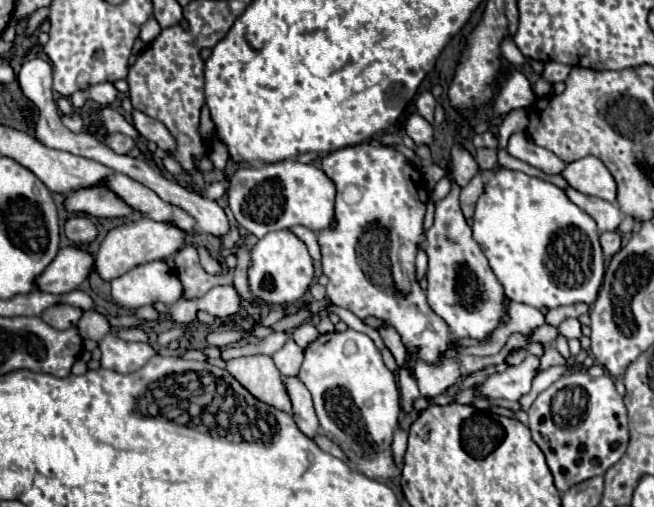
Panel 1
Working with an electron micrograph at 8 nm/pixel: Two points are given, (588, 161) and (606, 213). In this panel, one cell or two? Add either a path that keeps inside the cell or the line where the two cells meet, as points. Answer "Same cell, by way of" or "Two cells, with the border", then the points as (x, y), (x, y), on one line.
Two cells, with the border (568, 187), (578, 190), (579, 192), (581, 192), (581, 194), (602, 198), (603, 200), (607, 200), (607, 202), (616, 203)

